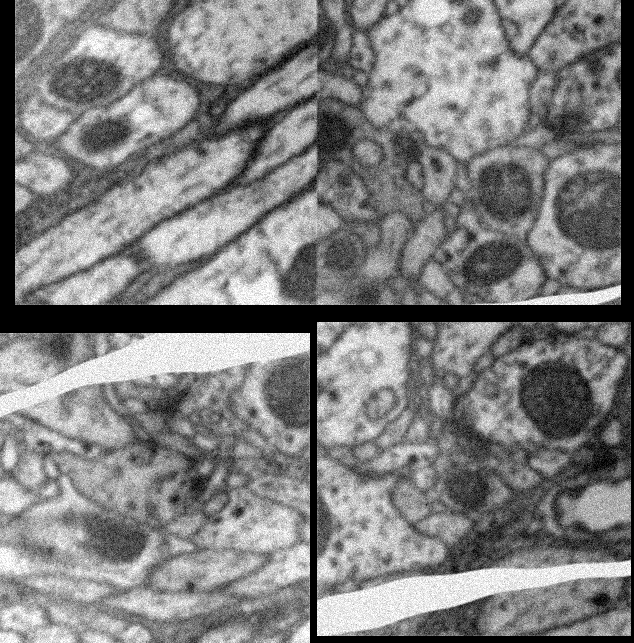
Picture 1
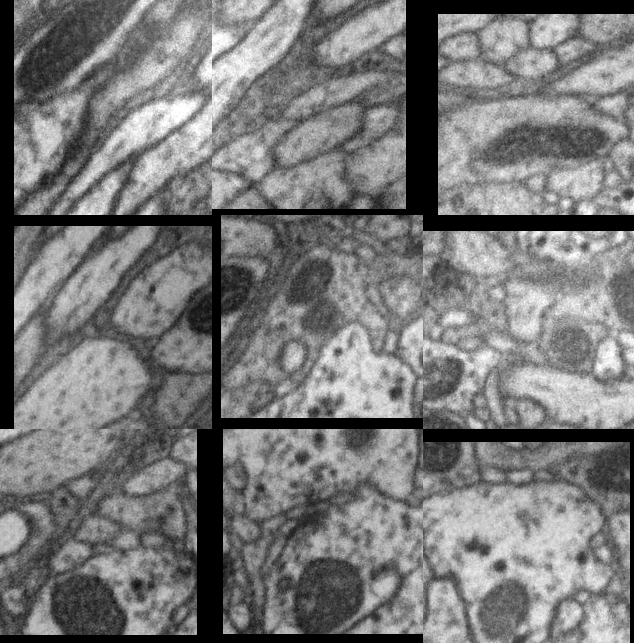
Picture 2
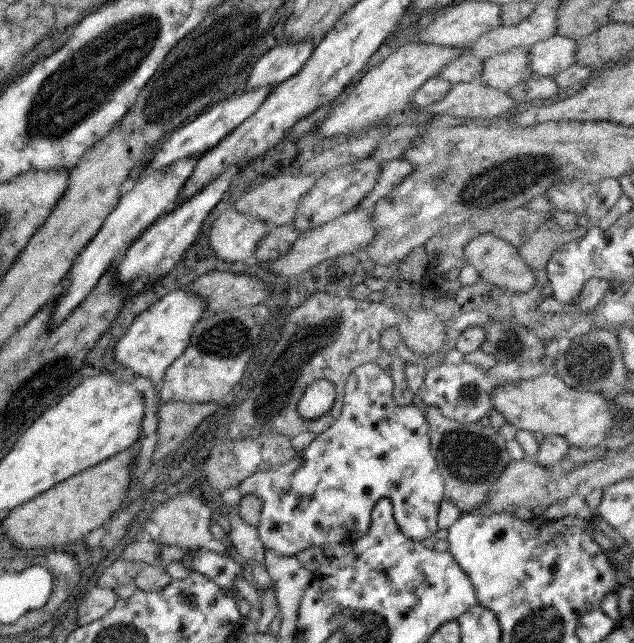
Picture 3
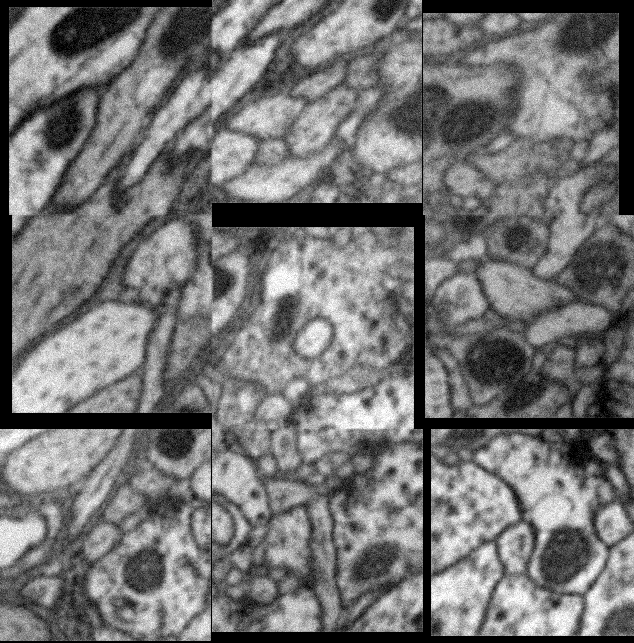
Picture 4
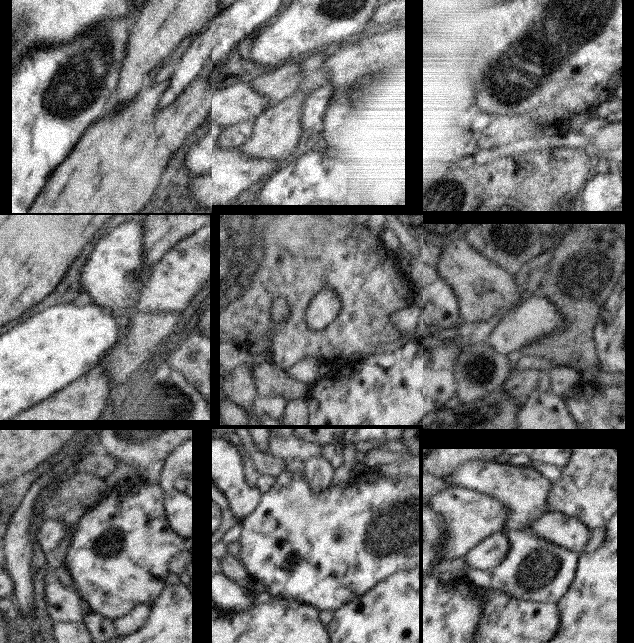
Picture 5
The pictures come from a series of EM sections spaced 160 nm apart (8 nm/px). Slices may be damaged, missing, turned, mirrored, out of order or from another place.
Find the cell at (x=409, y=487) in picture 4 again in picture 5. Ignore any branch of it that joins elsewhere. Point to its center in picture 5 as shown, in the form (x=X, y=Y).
(x=471, y=516)

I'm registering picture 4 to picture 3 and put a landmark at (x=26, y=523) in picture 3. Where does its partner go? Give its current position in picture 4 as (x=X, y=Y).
(x=41, y=458)

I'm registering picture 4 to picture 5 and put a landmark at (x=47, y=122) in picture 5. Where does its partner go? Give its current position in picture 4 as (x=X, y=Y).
(x=50, y=149)

